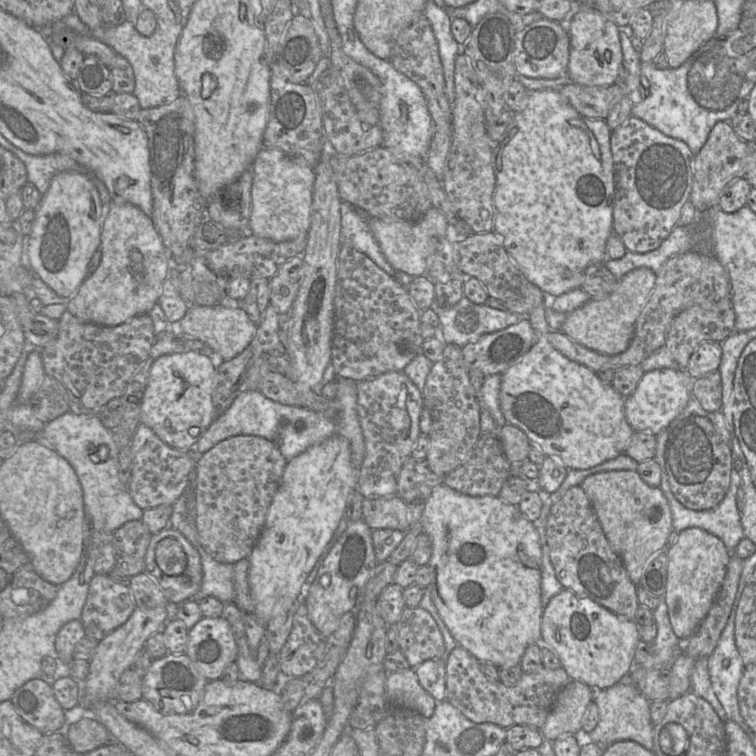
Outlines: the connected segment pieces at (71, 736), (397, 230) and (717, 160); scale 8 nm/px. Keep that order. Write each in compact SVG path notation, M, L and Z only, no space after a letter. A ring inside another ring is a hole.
M76 706L65 711L65 715L66 728L63 733L74 754L88 753L114 741L107 728L93 713Z
M431 207L417 221L381 219L369 217L362 211L358 212L367 218L369 228L391 266L395 270L405 272L412 277L426 275L427 258L435 252L441 240L448 235L450 221L434 207Z
M717 122L701 150L693 157L693 183L690 201L699 214L717 208L720 195L729 182L744 177L747 157L755 150L753 143L739 138L730 122Z

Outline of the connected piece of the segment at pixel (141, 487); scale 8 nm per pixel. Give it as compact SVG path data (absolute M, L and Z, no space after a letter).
M143 423L138 425L134 433L131 450L133 460L128 491L142 510L172 505L187 490L189 473L196 463L195 452L169 446Z

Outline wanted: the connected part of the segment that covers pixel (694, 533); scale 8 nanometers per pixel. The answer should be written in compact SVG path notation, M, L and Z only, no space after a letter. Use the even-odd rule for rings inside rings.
M697 527L677 533L675 541L666 548L666 554L667 584L662 598L675 635L686 640L698 628L717 598L733 554L718 537Z

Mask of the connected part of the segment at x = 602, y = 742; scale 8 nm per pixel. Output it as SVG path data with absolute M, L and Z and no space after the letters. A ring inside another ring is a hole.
M618 682L609 688L594 692L594 703L599 711L599 719L595 729L583 736L583 739L603 748L617 741L631 740L653 751L654 725L650 716L650 701L638 688L633 683Z

